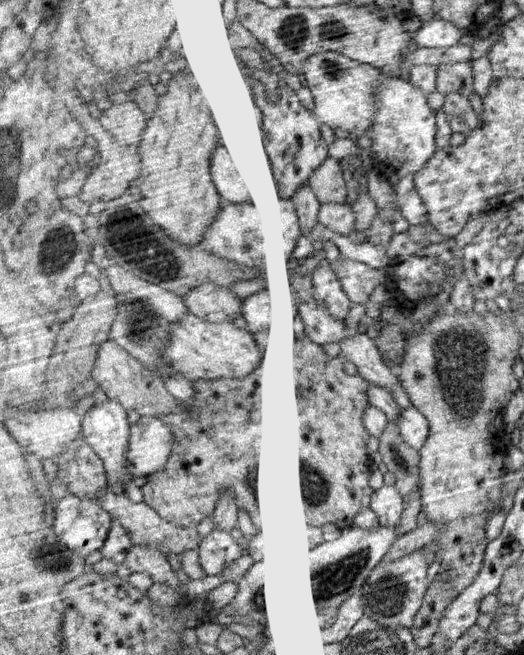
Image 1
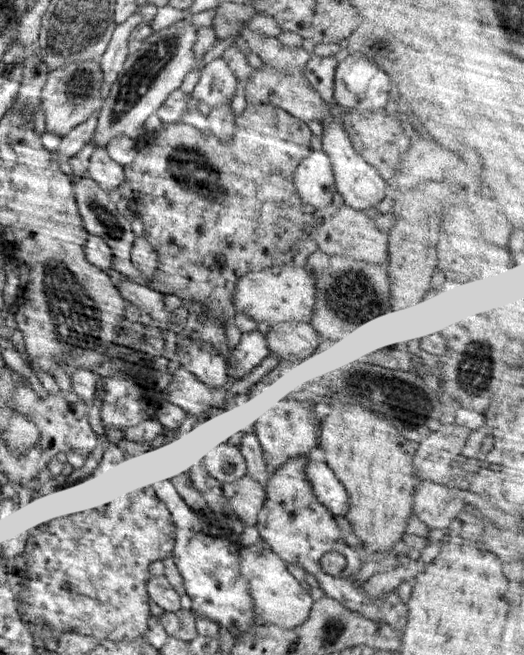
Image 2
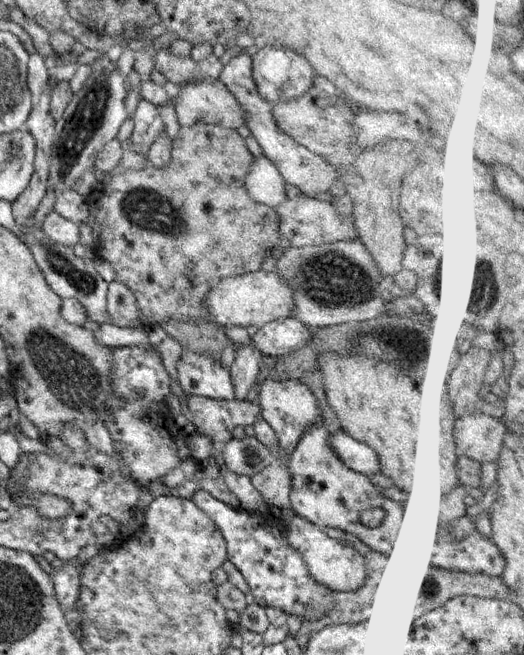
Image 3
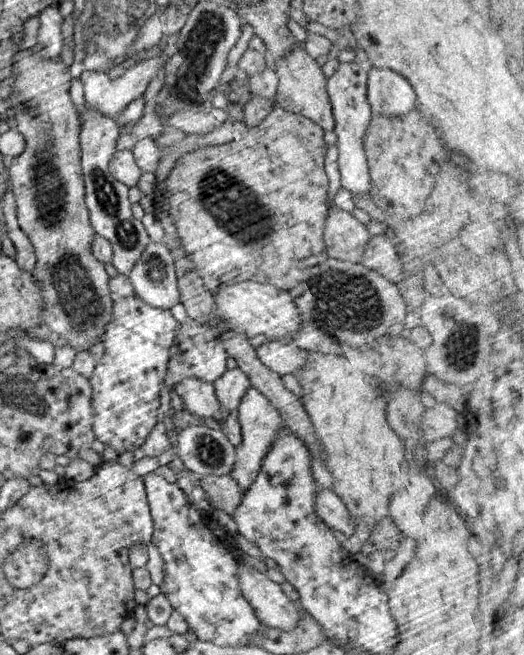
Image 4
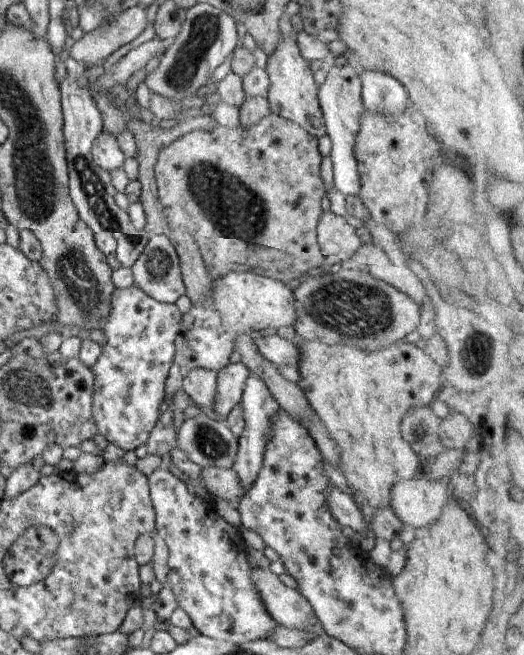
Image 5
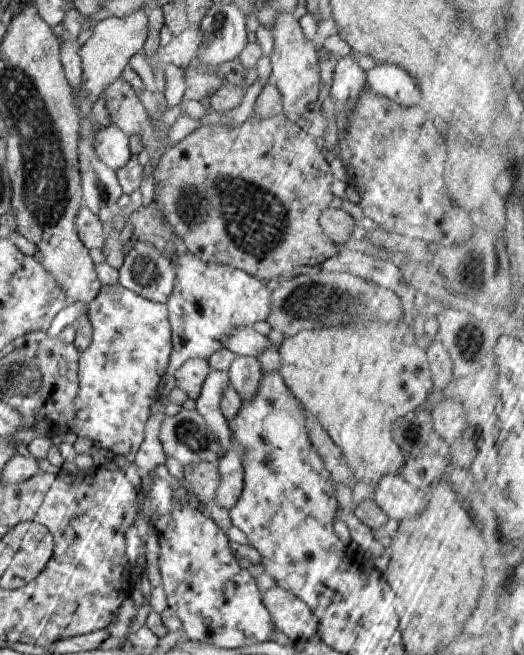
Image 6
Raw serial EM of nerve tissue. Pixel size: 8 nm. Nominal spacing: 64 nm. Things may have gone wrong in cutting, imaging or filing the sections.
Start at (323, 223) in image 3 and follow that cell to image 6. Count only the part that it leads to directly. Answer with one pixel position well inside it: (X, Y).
(338, 225)

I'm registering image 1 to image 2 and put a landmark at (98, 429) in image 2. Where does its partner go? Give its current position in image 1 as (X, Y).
(458, 257)

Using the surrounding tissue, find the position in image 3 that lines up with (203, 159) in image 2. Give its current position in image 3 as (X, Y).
(151, 194)

